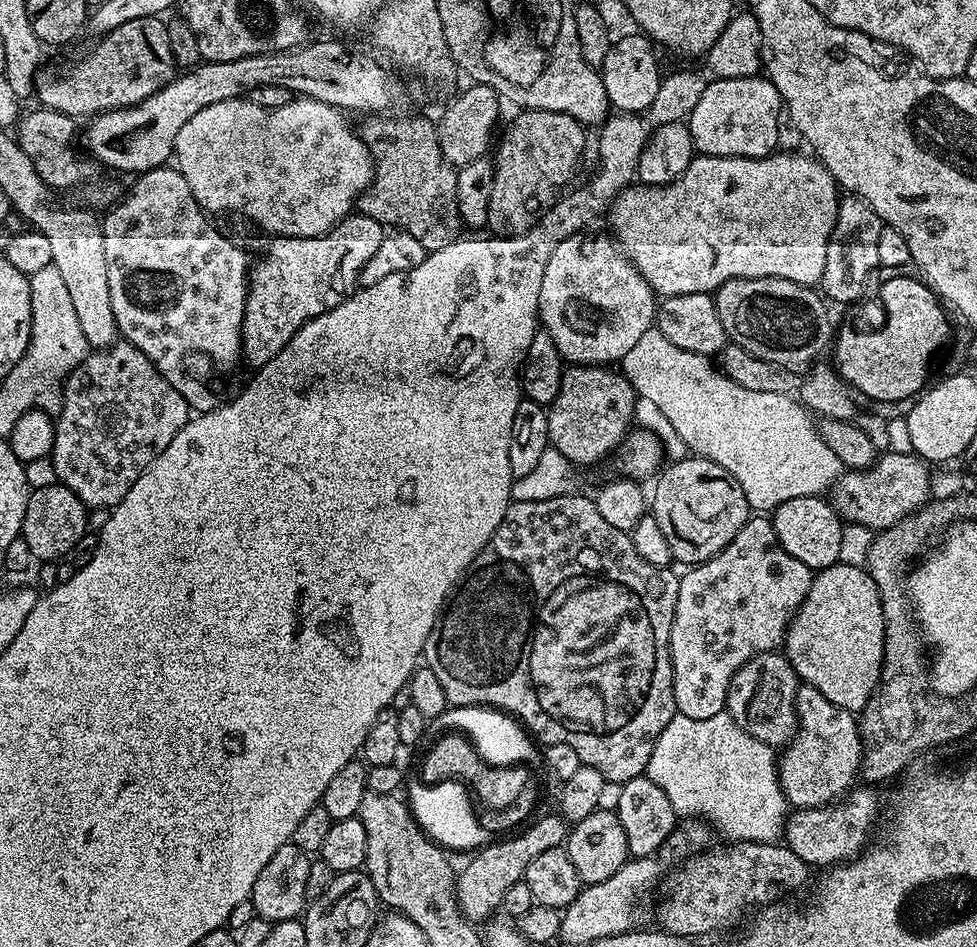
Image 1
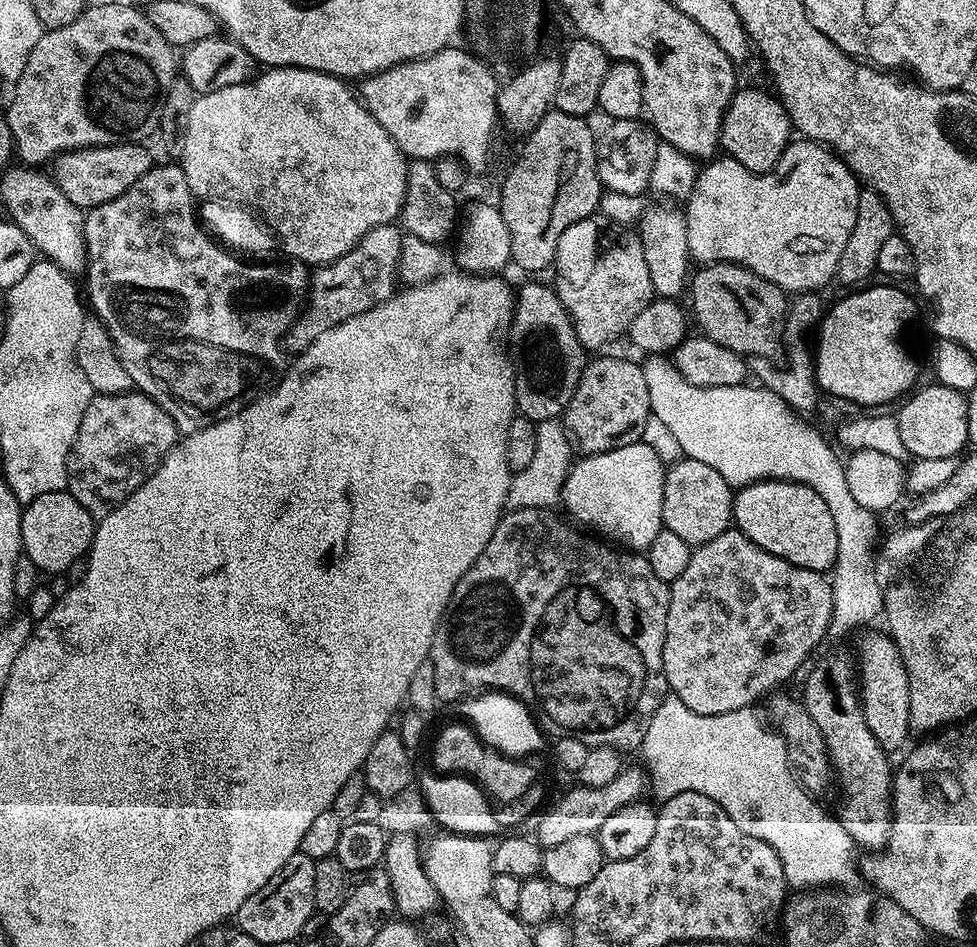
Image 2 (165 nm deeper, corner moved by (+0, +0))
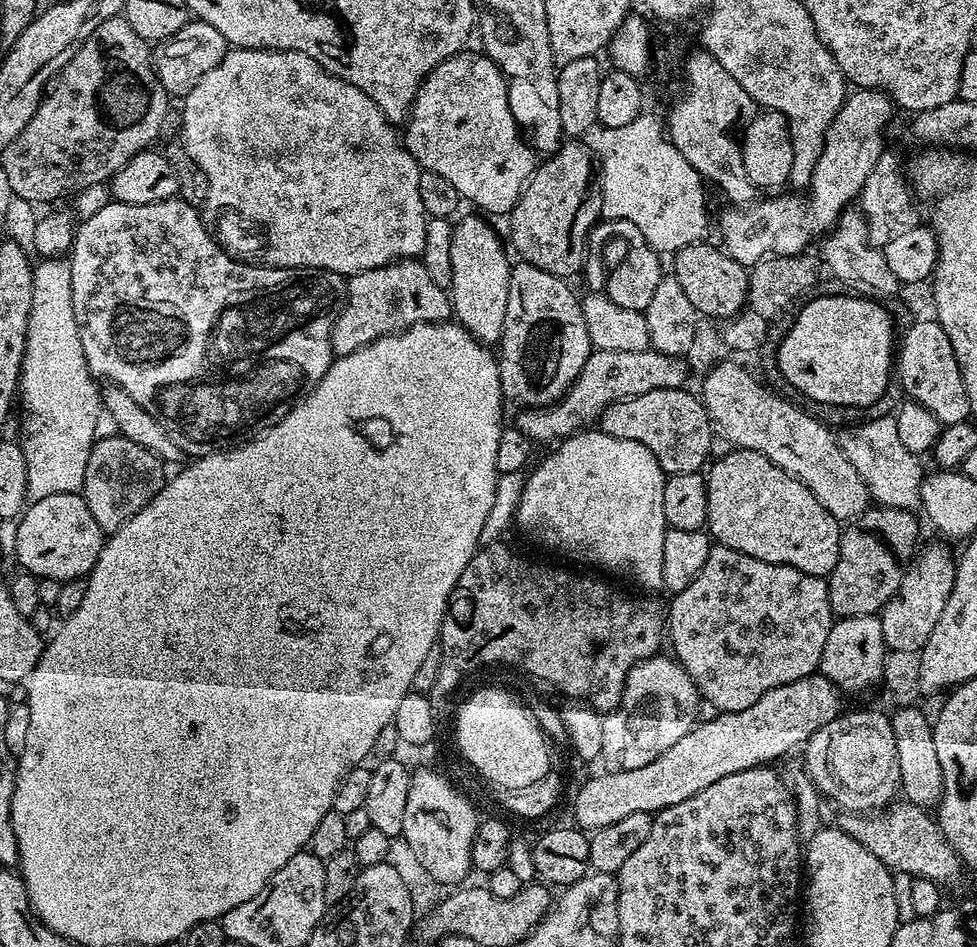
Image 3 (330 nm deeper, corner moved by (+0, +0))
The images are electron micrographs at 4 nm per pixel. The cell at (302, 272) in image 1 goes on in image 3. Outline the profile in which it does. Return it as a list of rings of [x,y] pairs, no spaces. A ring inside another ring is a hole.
[[[419,259],[393,260],[391,264],[360,272],[348,280],[348,299],[332,331],[332,351],[345,356],[379,336],[391,336],[415,324],[444,322],[452,315],[449,293],[430,278]]]

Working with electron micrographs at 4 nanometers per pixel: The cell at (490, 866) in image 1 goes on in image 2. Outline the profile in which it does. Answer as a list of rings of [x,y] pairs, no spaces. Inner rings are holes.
[[[625,767],[618,774],[618,778],[614,778],[614,782],[606,782],[606,786],[601,788],[575,786],[576,788],[570,789],[548,813],[545,811],[535,821],[535,823],[537,822],[536,832],[534,831],[535,839],[544,848],[553,848],[558,846],[558,842],[578,838],[578,834],[590,836],[599,833],[602,822],[606,822],[606,818],[610,818],[610,814],[622,810],[622,806],[635,804],[641,799],[640,791],[646,788],[646,776],[639,767],[637,768]]]

